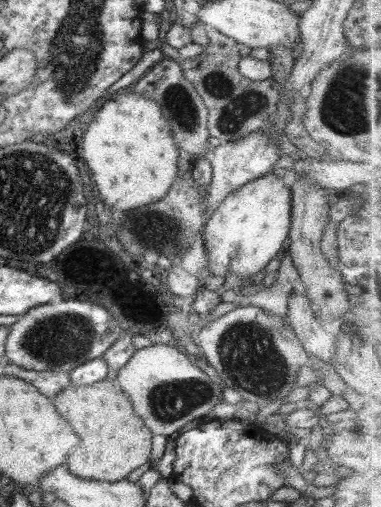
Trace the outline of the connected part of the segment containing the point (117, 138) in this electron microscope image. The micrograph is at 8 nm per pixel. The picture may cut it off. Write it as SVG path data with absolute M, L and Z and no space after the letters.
M125 90L104 102L82 137L81 156L88 163L94 175L94 183L100 189L106 205L128 213L132 209L140 209L143 205L161 200L168 193L179 174L179 149L170 129L171 126L160 111L160 105L150 95Z

